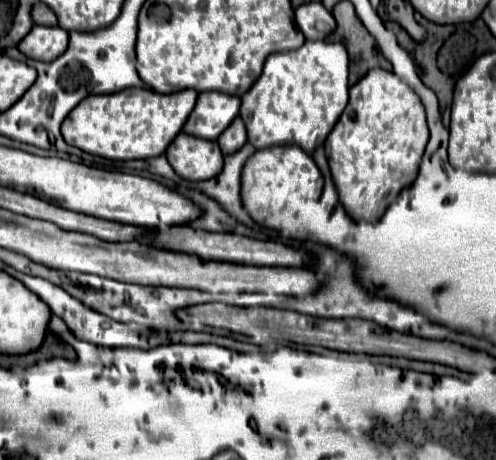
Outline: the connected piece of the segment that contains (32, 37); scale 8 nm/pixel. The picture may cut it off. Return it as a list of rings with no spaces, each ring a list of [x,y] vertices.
[[[33,26],[31,32],[19,42],[17,48],[27,58],[41,60],[41,62],[51,62],[67,50],[67,42],[69,42],[69,34],[59,26],[55,26],[55,28]]]

